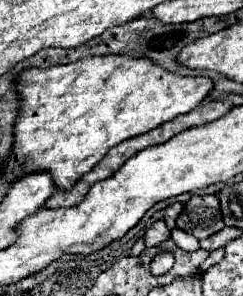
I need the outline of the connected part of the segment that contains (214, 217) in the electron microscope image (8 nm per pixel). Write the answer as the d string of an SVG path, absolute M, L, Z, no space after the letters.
M216 195L192 197L178 215L176 227L194 235L196 239L206 239L218 233L224 227L218 197Z

